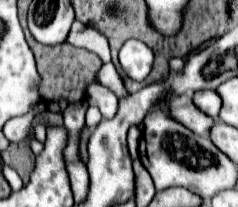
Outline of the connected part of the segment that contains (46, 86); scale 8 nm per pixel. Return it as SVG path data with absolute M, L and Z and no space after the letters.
M32 36L26 38L28 46L34 52L36 58L36 66L38 66L38 74L40 74L40 96L44 96L46 100L58 100L62 96L68 98L68 102L78 102L86 96L86 84L96 82L96 72L102 66L100 58L92 52L68 46L68 44L60 44L60 46L42 46L40 42L36 42Z

